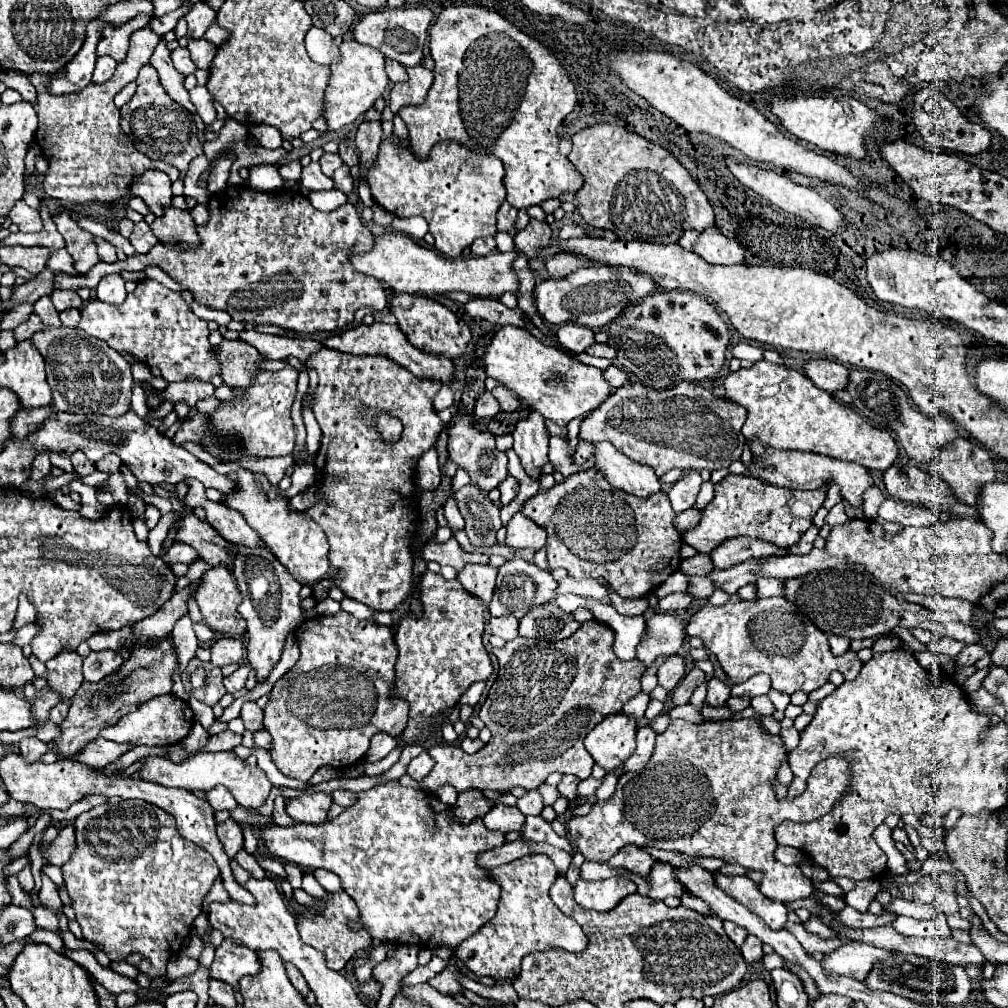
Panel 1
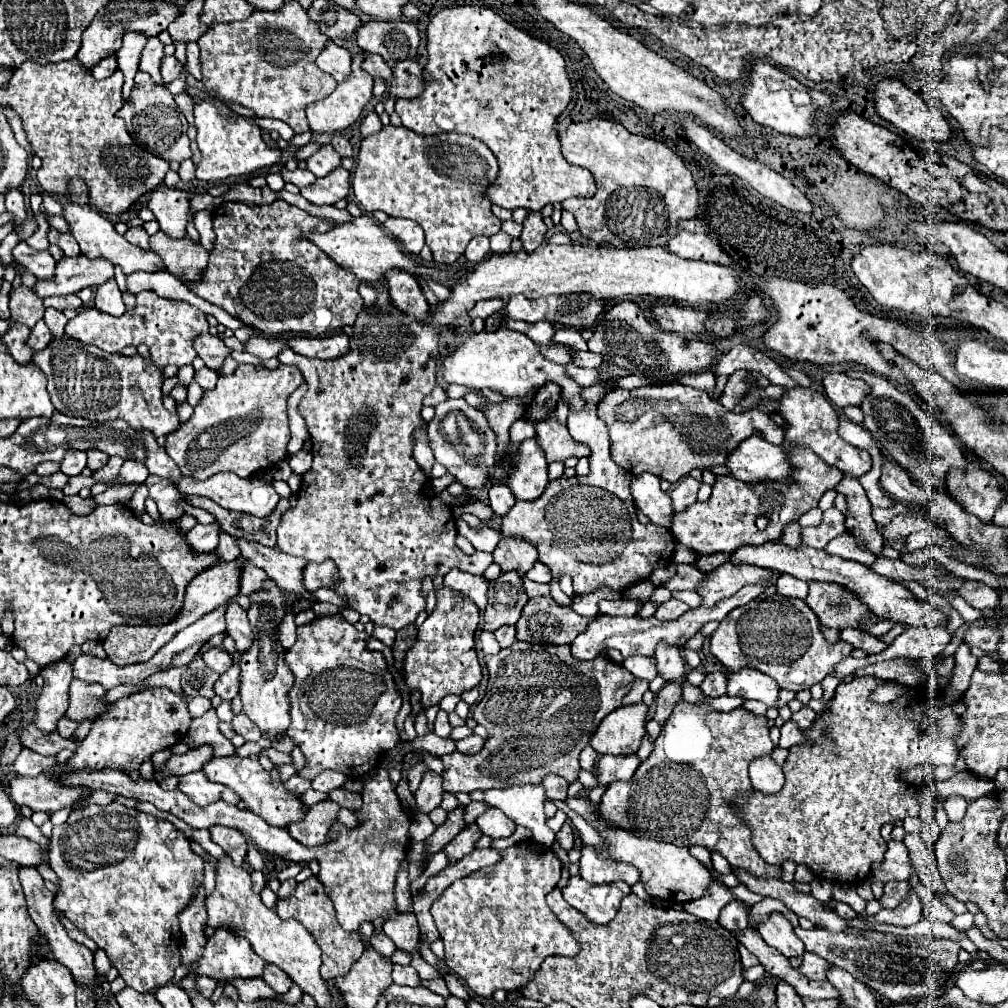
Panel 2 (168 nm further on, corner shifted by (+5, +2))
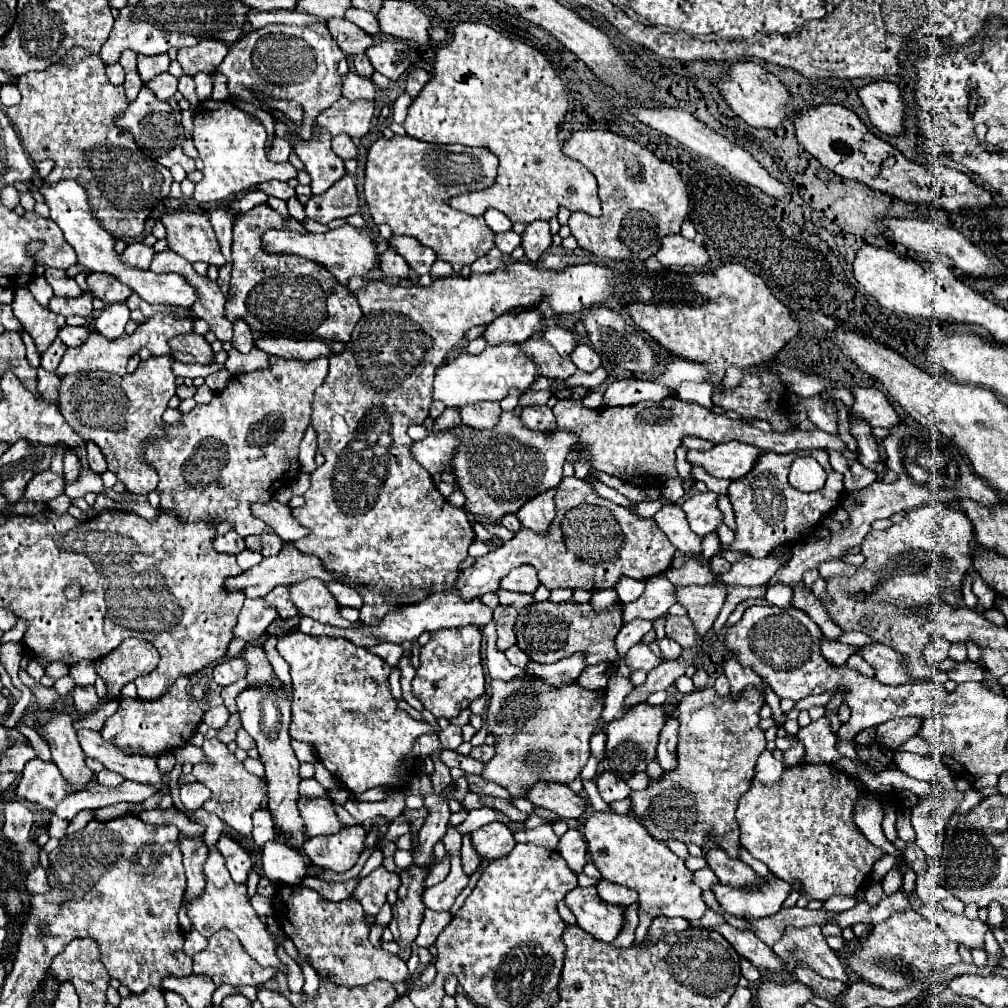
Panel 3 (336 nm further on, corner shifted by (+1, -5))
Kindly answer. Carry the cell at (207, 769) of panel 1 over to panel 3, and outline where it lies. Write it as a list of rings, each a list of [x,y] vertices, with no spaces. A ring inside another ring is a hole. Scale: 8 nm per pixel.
[[[301,797],[299,811],[301,811],[301,817],[307,825],[309,837],[335,835],[343,827],[343,823],[337,819],[335,805],[329,797],[315,797],[315,799]]]

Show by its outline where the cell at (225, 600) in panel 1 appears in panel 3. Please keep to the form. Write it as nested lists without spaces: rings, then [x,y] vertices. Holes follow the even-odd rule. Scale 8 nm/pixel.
[[[247,645],[243,659],[249,665],[249,671],[245,677],[249,687],[267,687],[267,685],[275,683],[275,673],[273,673],[273,669],[259,645]]]

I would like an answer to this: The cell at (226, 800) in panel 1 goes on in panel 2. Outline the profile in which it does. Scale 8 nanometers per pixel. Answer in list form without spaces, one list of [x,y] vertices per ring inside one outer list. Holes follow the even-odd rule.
[[[193,772],[187,776],[179,776],[179,786],[181,792],[185,792],[197,806],[209,806],[217,800],[221,800],[221,792],[225,790],[223,784],[209,782],[203,772]]]

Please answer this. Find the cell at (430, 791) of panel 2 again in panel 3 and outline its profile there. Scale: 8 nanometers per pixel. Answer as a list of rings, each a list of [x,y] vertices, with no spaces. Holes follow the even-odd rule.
[[[429,795],[425,797],[425,807],[431,809],[431,813],[425,819],[425,825],[419,831],[419,853],[413,857],[413,865],[417,867],[429,867],[433,861],[433,847],[439,843],[447,831],[447,821],[451,817],[447,801],[441,795]]]

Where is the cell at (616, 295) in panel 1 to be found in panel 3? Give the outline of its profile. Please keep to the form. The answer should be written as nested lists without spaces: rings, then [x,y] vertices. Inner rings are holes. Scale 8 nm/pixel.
[[[523,309],[515,313],[505,313],[497,317],[493,323],[487,325],[483,337],[489,345],[497,343],[523,343],[527,341],[533,333],[541,331],[547,325],[545,317],[537,309]]]

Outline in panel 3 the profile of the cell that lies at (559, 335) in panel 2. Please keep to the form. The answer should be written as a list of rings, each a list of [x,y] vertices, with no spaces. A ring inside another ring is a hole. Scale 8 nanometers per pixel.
[[[577,345],[575,351],[571,353],[571,361],[577,365],[577,369],[587,373],[601,367],[601,357],[589,345]]]

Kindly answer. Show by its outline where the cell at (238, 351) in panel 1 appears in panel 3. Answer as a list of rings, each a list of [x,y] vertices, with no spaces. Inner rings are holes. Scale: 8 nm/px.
[[[197,333],[177,335],[177,337],[169,339],[169,347],[171,347],[169,355],[173,361],[201,363],[201,365],[209,365],[213,361],[211,345]]]

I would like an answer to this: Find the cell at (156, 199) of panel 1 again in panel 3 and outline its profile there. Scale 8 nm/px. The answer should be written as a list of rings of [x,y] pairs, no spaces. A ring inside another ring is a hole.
[[[175,211],[165,215],[161,221],[167,227],[169,249],[185,257],[189,263],[203,261],[219,269],[227,263],[227,259],[221,255],[221,249],[207,213]]]

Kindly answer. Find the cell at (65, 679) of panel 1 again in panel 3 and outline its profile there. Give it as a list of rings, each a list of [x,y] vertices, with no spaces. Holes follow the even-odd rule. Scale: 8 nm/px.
[[[67,713],[55,715],[49,723],[43,725],[43,731],[53,753],[53,763],[59,767],[61,775],[69,783],[69,789],[71,791],[85,789],[85,785],[93,777],[93,771],[85,765],[85,753],[77,743],[71,715]]]

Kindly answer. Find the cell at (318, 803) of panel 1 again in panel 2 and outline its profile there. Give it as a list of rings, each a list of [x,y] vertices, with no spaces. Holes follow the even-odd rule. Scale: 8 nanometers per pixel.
[[[321,800],[309,806],[309,812],[305,812],[305,820],[299,820],[299,824],[289,826],[291,836],[305,846],[323,844],[327,840],[329,826],[337,820],[337,810],[339,804],[333,800]]]

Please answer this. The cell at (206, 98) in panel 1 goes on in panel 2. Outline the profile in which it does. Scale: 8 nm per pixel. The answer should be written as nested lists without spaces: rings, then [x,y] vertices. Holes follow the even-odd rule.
[[[199,100],[195,104],[195,128],[197,128],[197,144],[203,154],[201,164],[197,166],[197,178],[205,182],[217,182],[229,176],[249,174],[263,166],[271,166],[281,160],[279,150],[271,150],[261,138],[261,128],[253,124],[249,118],[223,118],[211,102]]]

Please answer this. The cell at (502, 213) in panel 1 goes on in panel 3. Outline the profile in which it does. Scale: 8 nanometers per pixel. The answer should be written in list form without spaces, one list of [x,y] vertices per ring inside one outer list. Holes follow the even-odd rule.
[[[489,209],[483,217],[485,217],[485,221],[487,221],[487,225],[489,225],[489,229],[491,229],[493,233],[509,231],[511,225],[513,225],[509,219],[505,219],[503,213],[499,213],[499,211],[495,211],[495,209]]]

